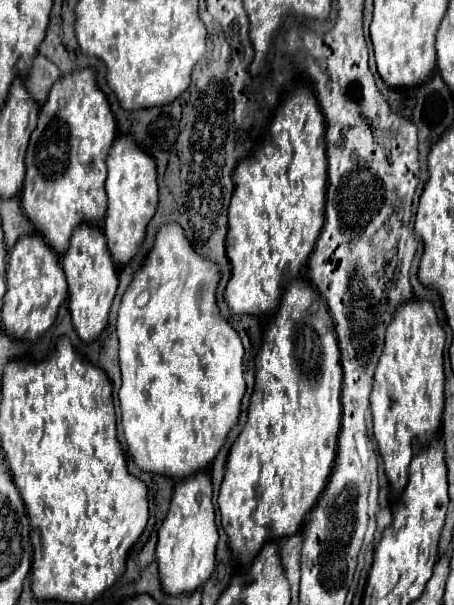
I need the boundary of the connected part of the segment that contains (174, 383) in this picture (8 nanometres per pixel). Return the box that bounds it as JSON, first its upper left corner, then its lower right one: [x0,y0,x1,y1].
[117,223,245,481]

